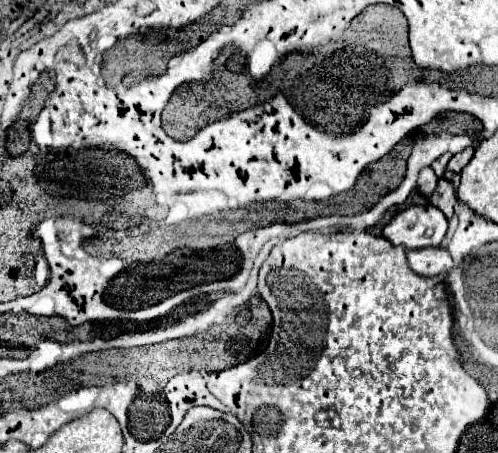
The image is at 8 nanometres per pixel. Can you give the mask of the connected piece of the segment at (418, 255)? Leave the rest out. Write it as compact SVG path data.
M439 246L407 250L407 260L409 260L411 270L421 276L439 276L455 268L451 254Z

